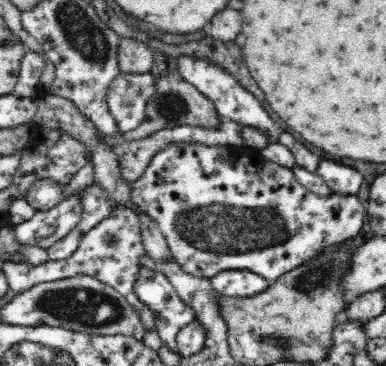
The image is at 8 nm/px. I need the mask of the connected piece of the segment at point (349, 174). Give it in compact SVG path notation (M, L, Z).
M321 160L321 164L317 164L315 168L315 173L326 182L335 195L357 195L361 190L363 176L359 170L351 166L343 166L331 160Z

